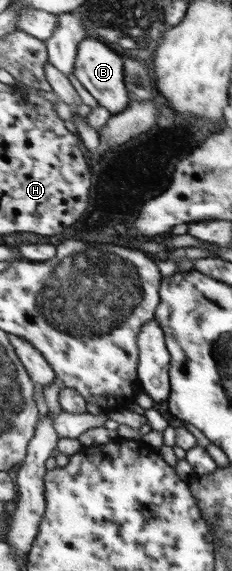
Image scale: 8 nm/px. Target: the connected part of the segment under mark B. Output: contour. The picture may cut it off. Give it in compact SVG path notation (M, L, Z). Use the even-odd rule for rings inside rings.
M87 38L80 42L74 74L98 105L107 108L112 116L125 112L131 106L132 100L126 87L124 60L109 46L99 42L99 38Z

